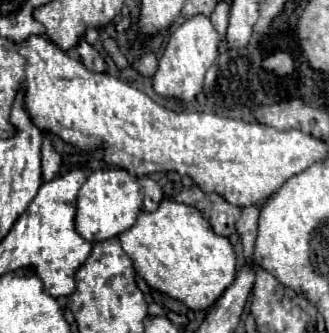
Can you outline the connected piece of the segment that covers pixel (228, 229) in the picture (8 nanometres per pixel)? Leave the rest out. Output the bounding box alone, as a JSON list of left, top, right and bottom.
[176,186,240,238]

